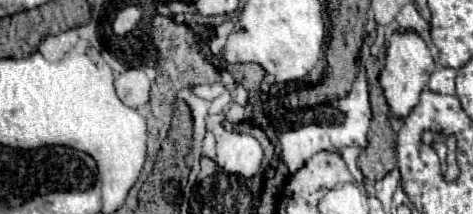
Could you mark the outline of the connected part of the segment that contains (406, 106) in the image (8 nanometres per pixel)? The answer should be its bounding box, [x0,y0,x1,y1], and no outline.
[379,32,435,118]

